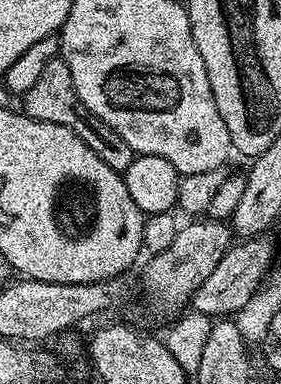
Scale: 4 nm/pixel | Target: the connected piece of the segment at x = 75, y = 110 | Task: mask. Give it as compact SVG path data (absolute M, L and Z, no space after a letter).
M58 56L50 60L50 64L46 64L30 92L23 94L22 102L22 112L27 118L46 124L62 124L62 128L70 128L70 132L74 132L87 146L94 148L94 152L98 152L99 158L110 164L110 168L121 172L130 168L134 157L130 144L126 144L126 140L122 140L122 136L118 136L118 132L114 132L110 124L94 116L94 112L90 112L90 108L86 108L82 100L78 100L78 92L74 92L74 80L70 77L70 68L66 68L63 58Z

